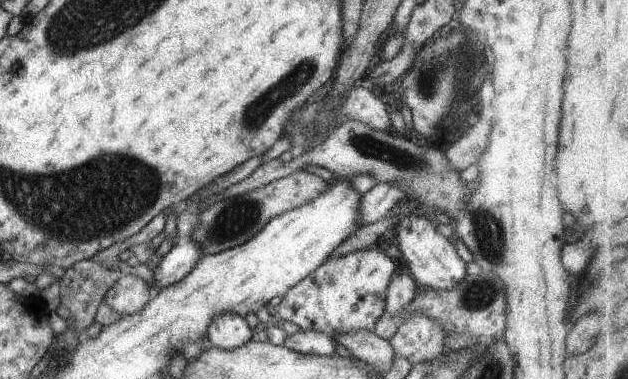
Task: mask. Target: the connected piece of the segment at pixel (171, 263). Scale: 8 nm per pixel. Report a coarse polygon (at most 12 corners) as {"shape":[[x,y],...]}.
{"shape":[[191,238],[178,240],[151,268],[155,290],[187,277],[201,257]]}

